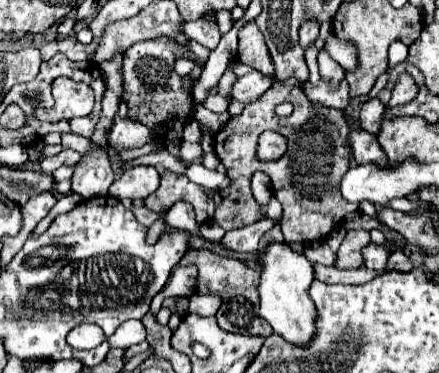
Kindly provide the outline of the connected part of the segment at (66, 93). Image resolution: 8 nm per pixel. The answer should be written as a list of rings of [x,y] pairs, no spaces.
[[[58,77],[52,81],[54,105],[50,109],[36,107],[34,115],[42,121],[58,121],[72,117],[86,117],[94,109],[94,91],[86,83],[76,83],[68,77]]]

